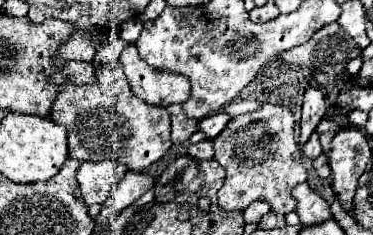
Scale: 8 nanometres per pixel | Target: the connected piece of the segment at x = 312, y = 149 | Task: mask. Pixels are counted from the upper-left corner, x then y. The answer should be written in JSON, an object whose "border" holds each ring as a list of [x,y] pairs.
{"border":[[[312,133],[312,137],[308,139],[308,143],[302,147],[302,151],[304,151],[304,155],[308,159],[316,159],[316,157],[322,155],[322,147],[320,147],[320,141],[318,141],[318,133]]]}

